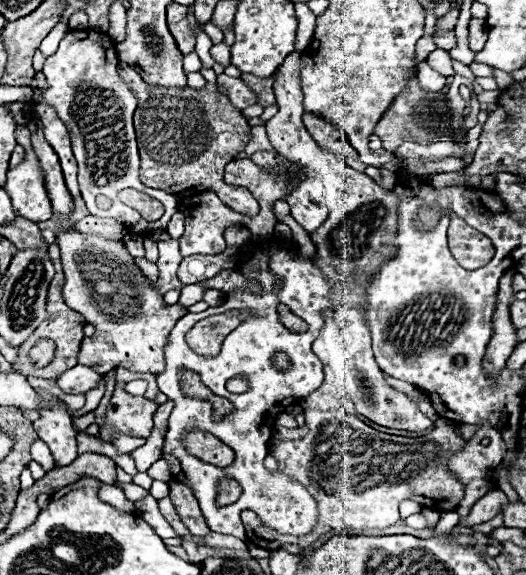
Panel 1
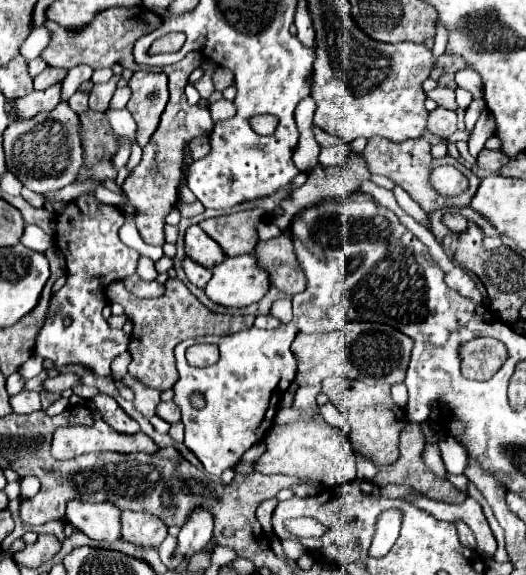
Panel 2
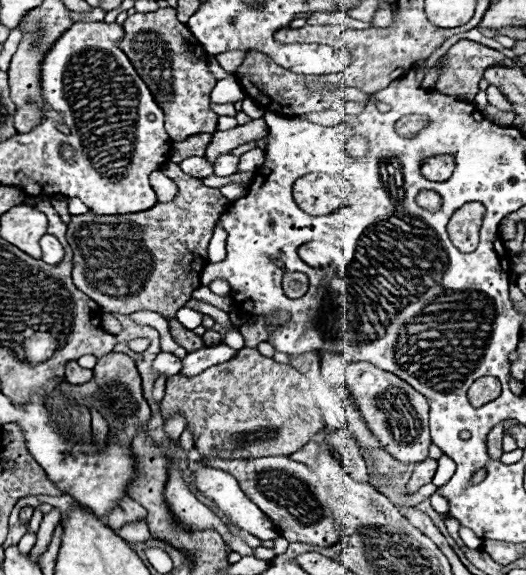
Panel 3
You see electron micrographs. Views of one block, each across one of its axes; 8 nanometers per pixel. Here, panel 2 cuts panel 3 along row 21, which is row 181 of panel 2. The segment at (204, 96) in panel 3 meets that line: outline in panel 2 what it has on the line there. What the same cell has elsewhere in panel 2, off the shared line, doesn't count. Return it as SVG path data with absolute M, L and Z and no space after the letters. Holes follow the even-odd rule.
M190 52L190 54L186 54L186 58L182 62L158 68L170 80L170 102L168 102L162 118L160 118L156 132L152 134L150 142L144 146L144 154L142 154L140 164L132 170L132 174L126 178L126 182L122 186L128 200L138 208L136 228L138 228L138 232L146 244L154 244L154 246L164 244L164 230L162 230L164 218L170 214L174 202L178 200L176 188L178 188L178 178L182 174L180 168L182 168L182 160L184 160L184 152L182 152L184 146L196 136L210 134L210 130L214 126L208 108L190 106L186 102L186 96L184 96L184 86L188 84L188 76L196 68L202 66L202 60L204 60L202 54Z

